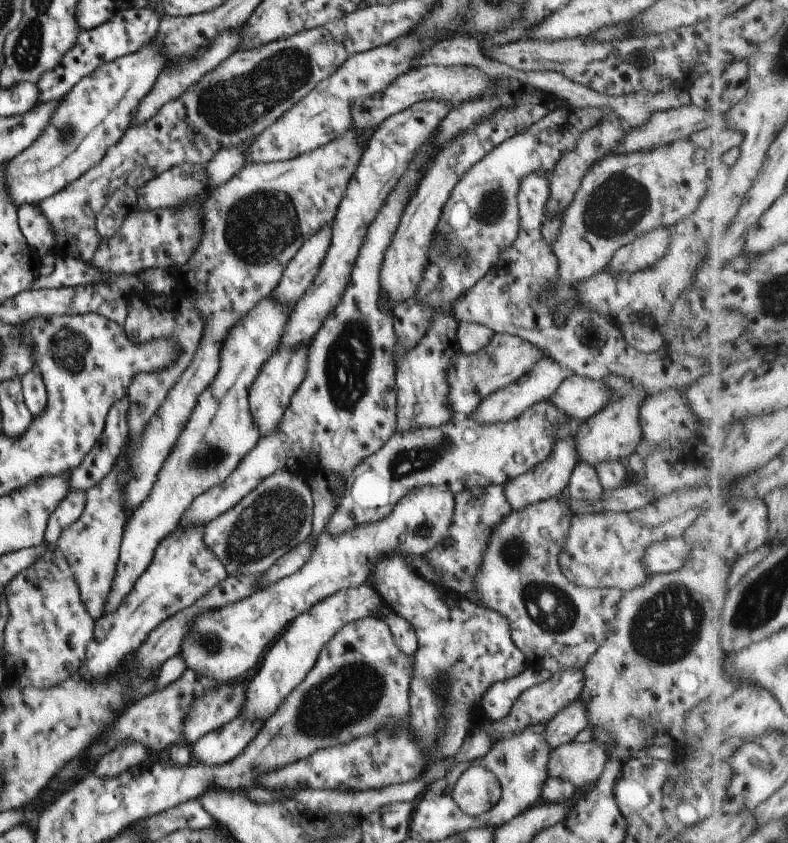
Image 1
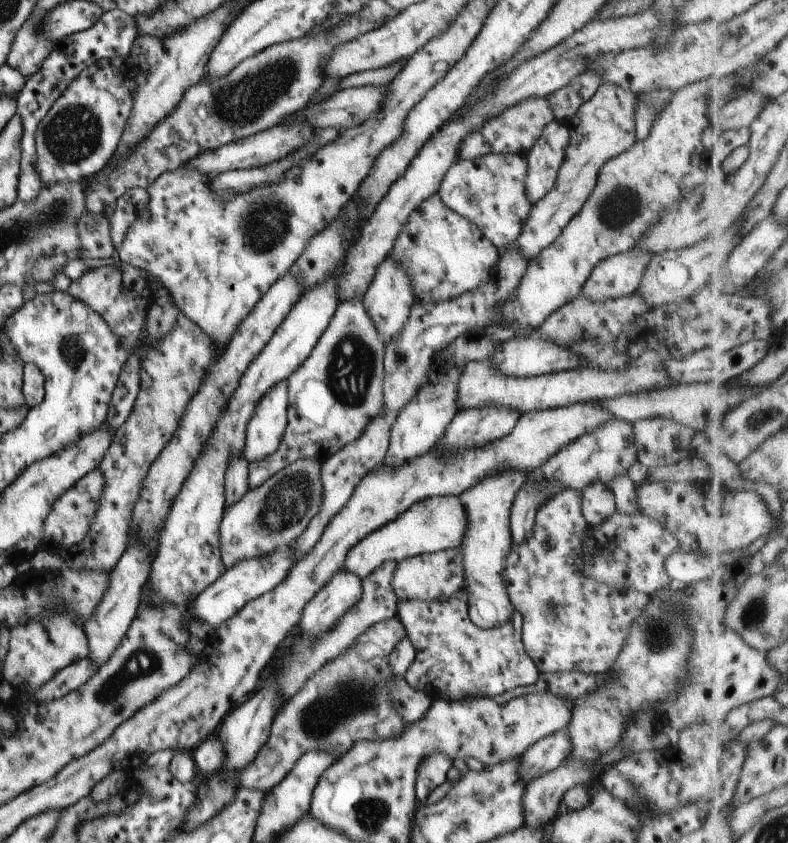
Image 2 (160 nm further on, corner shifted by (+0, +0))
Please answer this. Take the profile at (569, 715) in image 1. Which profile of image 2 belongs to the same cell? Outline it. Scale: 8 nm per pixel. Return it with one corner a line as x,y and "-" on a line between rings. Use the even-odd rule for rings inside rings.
564,728
540,738
518,757
518,774
522,782
526,785
534,778
555,770
569,754
569,749
570,740

